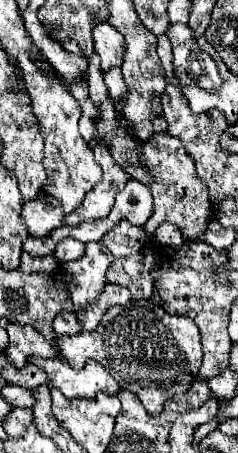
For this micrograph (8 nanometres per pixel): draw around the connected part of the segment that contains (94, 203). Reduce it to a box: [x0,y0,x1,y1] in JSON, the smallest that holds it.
[66,140,128,226]

